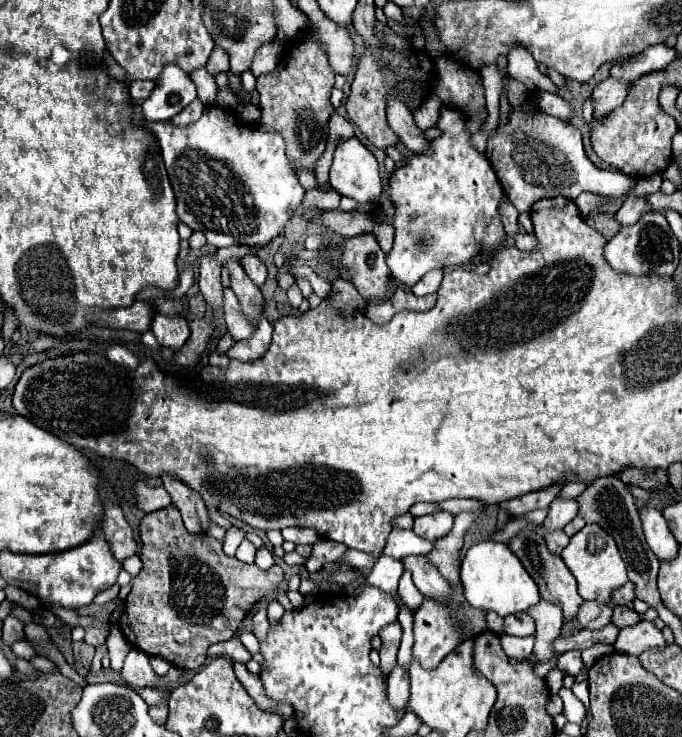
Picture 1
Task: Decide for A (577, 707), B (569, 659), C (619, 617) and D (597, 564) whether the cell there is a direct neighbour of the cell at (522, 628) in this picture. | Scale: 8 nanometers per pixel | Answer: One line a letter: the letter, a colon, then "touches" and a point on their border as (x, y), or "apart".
A: apart
B: apart
C: apart
D: apart

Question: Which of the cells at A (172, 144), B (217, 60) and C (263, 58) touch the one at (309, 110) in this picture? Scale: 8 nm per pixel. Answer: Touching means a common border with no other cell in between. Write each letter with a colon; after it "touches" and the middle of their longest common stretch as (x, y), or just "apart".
A: touches (284, 145)
B: apart
C: touches (276, 64)

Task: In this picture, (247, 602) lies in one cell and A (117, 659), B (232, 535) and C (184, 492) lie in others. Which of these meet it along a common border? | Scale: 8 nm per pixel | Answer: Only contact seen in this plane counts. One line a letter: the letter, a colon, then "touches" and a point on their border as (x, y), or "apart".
A: touches (124, 635)
B: touches (224, 551)
C: touches (183, 521)

